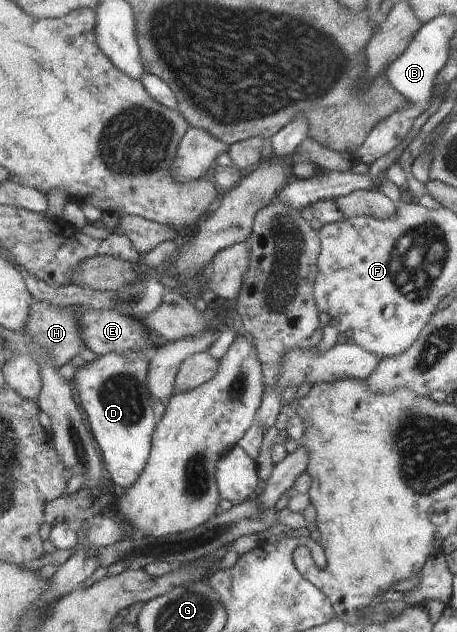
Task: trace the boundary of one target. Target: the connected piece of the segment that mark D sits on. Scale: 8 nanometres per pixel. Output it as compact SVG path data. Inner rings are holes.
M136 351L129 356L118 353L99 355L83 367L76 369L73 380L78 385L78 399L86 409L91 431L102 449L107 471L116 487L129 489L140 479L152 453L154 397L148 391L150 362Z

